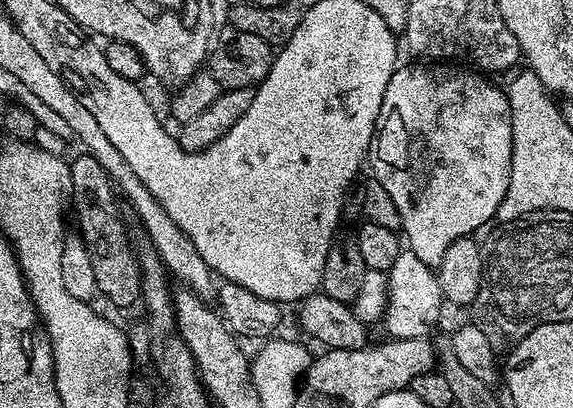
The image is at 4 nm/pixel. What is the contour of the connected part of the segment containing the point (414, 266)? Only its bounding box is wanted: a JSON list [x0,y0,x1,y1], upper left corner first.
[384,249,444,339]

